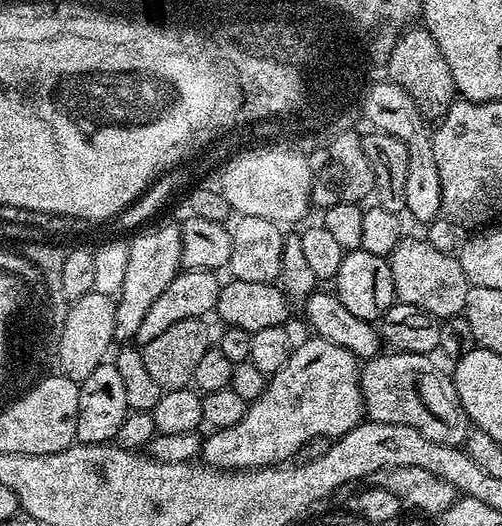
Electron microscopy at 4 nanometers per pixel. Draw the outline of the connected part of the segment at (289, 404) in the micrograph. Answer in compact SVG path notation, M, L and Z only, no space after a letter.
M310 337L296 346L281 370L266 380L264 391L247 404L245 417L237 425L221 427L210 432L203 441L201 459L208 467L216 469L250 469L283 465L290 457L298 456L299 450L313 437L330 441L349 433L358 423L364 422L363 394L359 388L360 360L349 349L318 337Z

